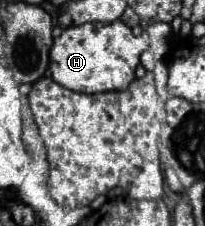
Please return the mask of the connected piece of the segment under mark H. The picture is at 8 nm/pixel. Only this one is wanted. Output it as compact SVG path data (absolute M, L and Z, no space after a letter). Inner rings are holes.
M87 22L79 26L69 26L59 38L55 38L51 48L49 70L57 84L85 94L125 90L135 80L135 68L139 66L139 56L149 46L149 36L133 36L131 28L121 22Z

